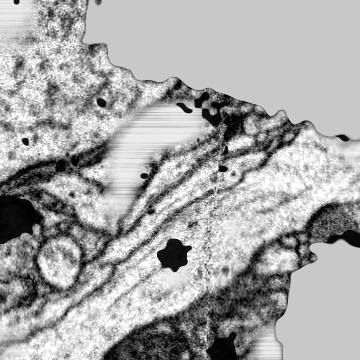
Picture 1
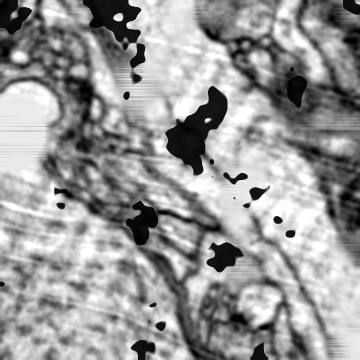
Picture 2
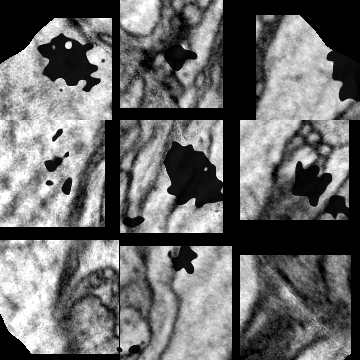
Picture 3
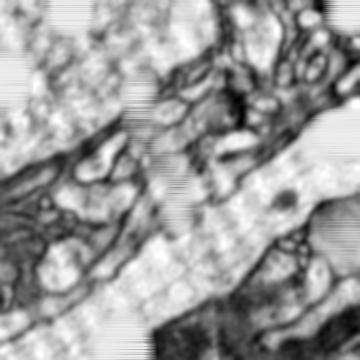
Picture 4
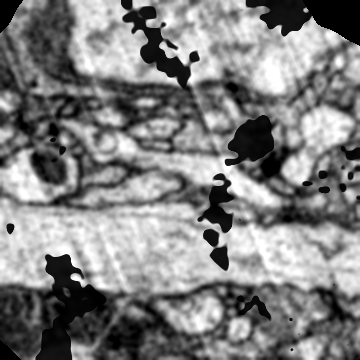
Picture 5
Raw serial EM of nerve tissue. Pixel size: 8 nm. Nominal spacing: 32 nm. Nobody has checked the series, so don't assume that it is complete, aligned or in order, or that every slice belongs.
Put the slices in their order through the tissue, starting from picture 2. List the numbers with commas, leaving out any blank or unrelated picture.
2, 3, 1, 4, 5

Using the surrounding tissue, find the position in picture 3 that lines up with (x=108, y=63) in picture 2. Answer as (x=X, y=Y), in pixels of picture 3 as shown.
(x=214, y=31)

